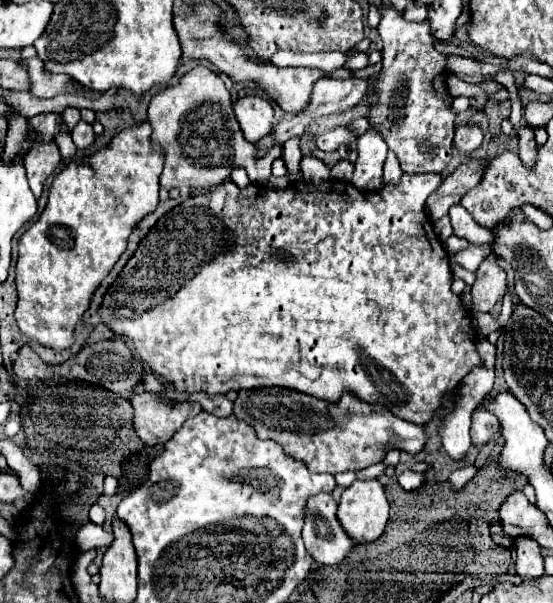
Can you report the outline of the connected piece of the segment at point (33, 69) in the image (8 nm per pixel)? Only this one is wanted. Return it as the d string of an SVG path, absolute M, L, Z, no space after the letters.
M40 58L18 60L18 66L22 66L28 72L28 82L30 82L30 90L28 92L32 96L54 98L56 94L62 94L62 92L78 92L76 88L70 86L70 80L72 80L70 76L48 72Z

